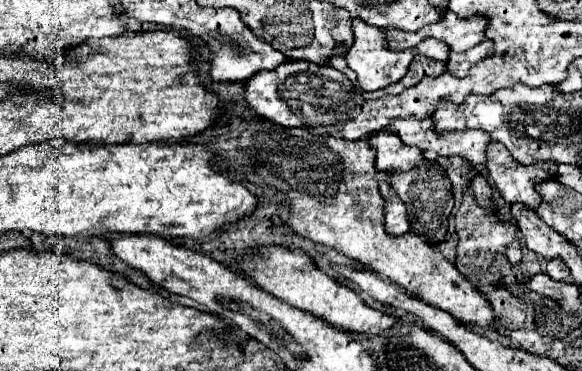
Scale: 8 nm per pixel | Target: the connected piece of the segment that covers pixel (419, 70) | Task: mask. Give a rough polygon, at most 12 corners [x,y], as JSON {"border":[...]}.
{"border":[[426,56],[412,60],[400,82],[374,92],[361,91],[366,100],[398,94],[424,76],[438,76],[444,68]]}

